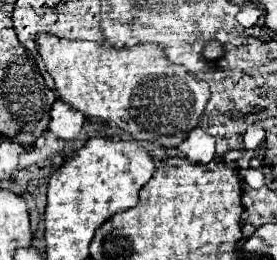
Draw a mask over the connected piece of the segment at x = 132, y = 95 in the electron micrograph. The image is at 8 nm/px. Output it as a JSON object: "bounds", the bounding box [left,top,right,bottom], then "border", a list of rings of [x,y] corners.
{"bounds":[36,32,210,148],"border":[[[46,32],[38,34],[36,44],[64,102],[86,114],[86,118],[114,122],[136,140],[156,142],[166,148],[178,146],[198,126],[210,98],[208,84],[184,66],[172,64],[164,54],[164,46],[158,44],[106,48],[98,42],[66,40]]]}

